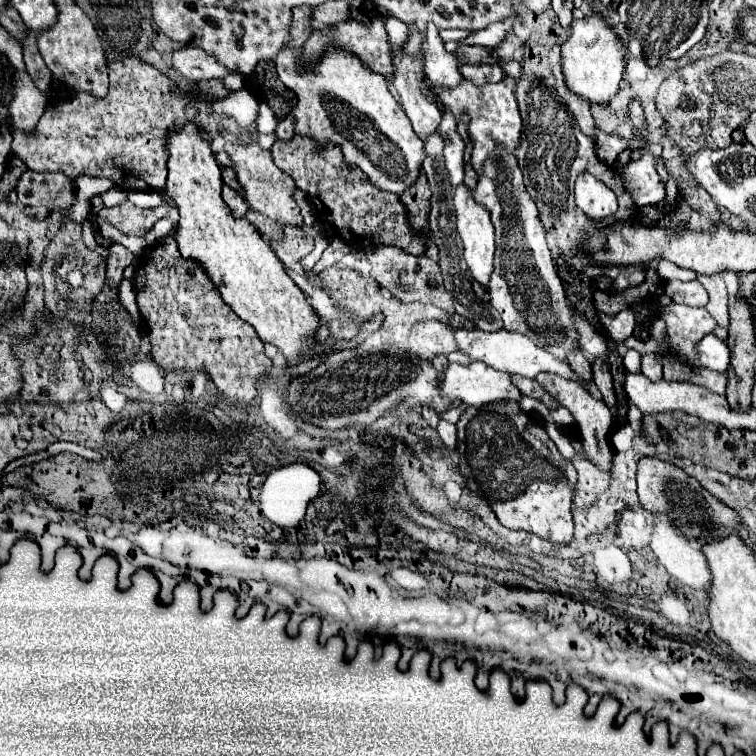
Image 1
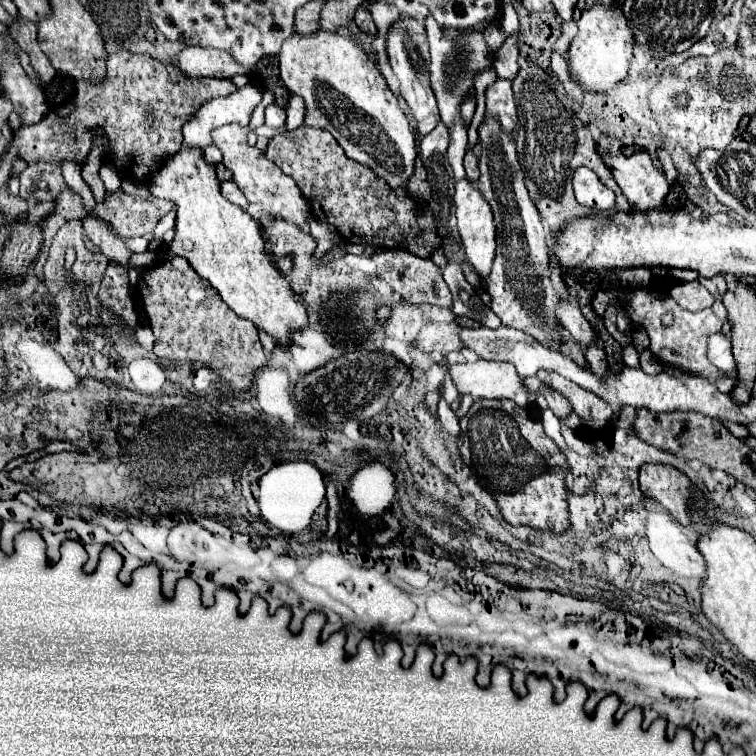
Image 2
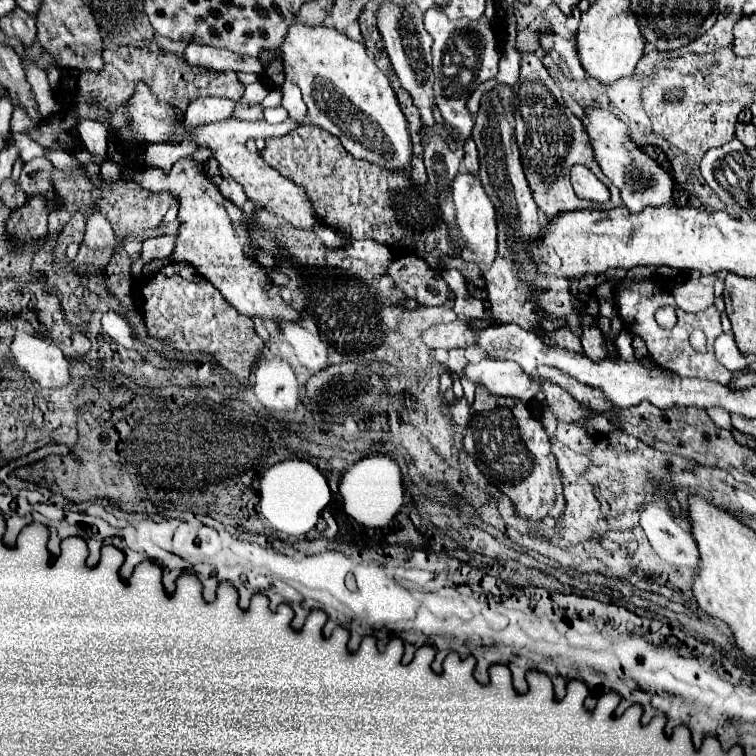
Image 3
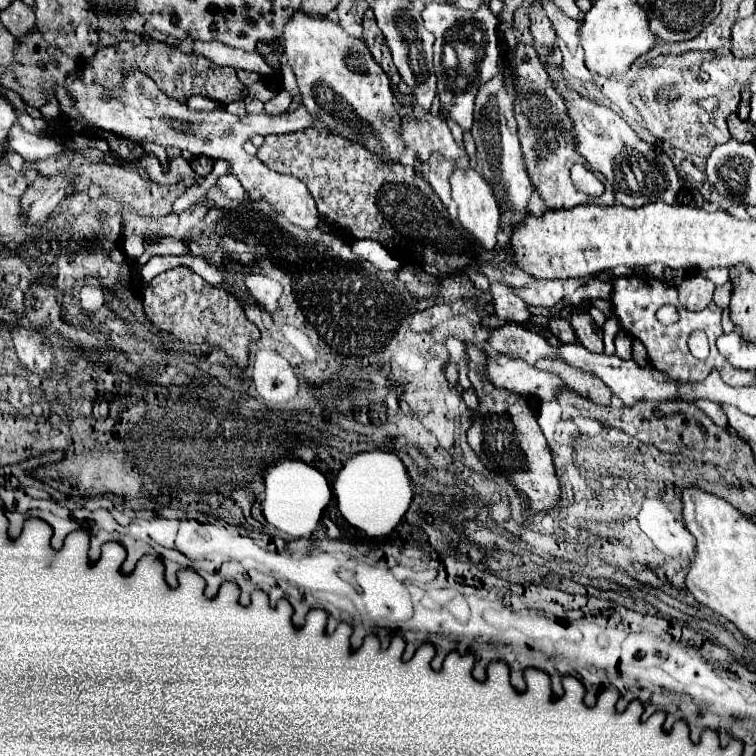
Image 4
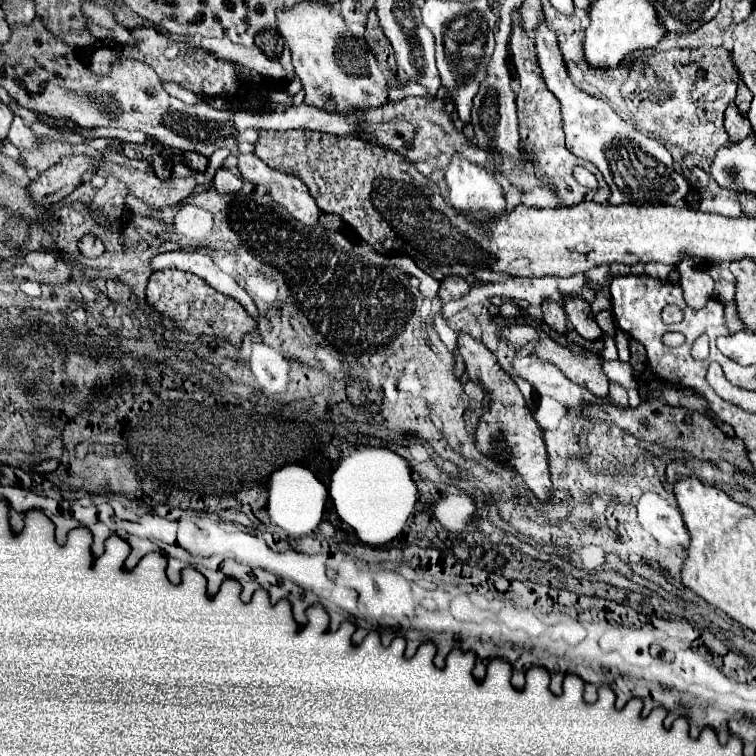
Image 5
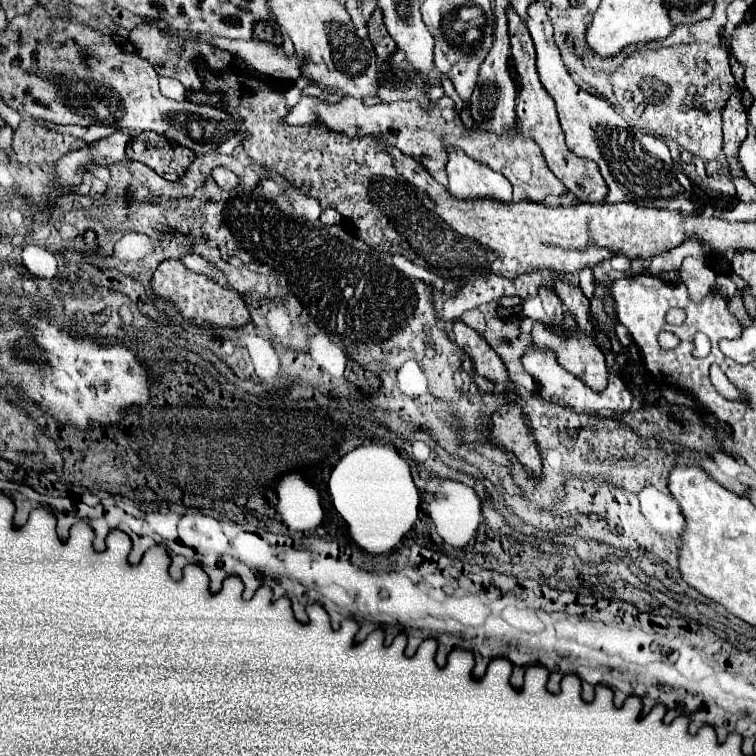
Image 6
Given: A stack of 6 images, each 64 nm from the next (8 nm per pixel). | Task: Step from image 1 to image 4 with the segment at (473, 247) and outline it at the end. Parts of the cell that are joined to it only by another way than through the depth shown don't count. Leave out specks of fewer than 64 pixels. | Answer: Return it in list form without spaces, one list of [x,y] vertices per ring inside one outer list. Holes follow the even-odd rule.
[[[456,168],[456,172],[450,176],[450,184],[452,184],[452,200],[458,204],[460,226],[476,240],[480,248],[494,250],[498,244],[496,234],[500,230],[500,210],[488,184],[476,170],[460,170],[460,168]]]

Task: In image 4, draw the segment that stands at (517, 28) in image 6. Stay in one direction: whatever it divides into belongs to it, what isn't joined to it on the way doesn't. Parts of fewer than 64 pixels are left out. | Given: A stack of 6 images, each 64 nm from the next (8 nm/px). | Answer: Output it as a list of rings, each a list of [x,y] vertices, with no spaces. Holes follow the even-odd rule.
[[[518,44],[516,48],[516,100],[514,112],[518,122],[518,138],[522,144],[522,156],[526,164],[526,172],[542,198],[548,210],[560,208],[574,208],[578,204],[616,204],[614,190],[606,190],[602,198],[592,198],[586,194],[578,194],[572,180],[570,180],[570,166],[584,164],[590,168],[588,160],[576,150],[576,136],[572,134],[572,118],[568,116],[568,108],[564,98],[556,92],[552,80],[548,78],[536,50],[528,44]]]

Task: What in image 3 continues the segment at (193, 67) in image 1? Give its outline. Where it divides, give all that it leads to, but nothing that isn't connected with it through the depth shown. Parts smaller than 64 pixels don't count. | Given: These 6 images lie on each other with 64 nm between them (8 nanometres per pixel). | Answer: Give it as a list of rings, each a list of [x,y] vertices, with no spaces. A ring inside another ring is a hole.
[[[188,44],[184,52],[184,60],[190,66],[200,66],[208,68],[212,72],[254,72],[262,74],[262,64],[258,58],[248,58],[248,56],[234,56],[234,52],[222,50],[222,48],[212,48],[212,46],[202,46],[202,44]]]

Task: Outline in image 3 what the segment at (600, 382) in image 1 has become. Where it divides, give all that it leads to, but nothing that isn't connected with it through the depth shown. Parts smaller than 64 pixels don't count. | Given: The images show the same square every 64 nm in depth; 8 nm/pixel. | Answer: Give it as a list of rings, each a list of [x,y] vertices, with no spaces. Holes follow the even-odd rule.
[[[584,326],[580,340],[582,340],[584,356],[588,356],[592,362],[602,362],[608,356],[606,344],[604,344],[604,334],[598,328]]]

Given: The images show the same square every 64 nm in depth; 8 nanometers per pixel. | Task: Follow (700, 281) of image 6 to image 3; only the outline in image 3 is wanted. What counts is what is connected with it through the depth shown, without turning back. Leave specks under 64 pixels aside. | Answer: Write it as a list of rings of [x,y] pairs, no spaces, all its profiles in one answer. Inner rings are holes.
[[[686,280],[672,290],[676,304],[686,312],[702,312],[714,306],[714,290],[704,286],[700,280]]]

